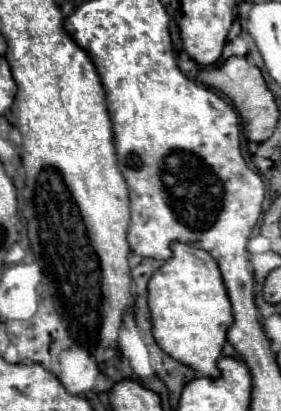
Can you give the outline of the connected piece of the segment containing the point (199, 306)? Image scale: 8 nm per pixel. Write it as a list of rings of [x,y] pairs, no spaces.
[[[172,242],[172,258],[156,270],[148,282],[148,306],[152,314],[152,334],[158,346],[174,360],[196,372],[218,378],[218,358],[226,342],[226,332],[234,322],[232,306],[216,260],[200,248]]]

